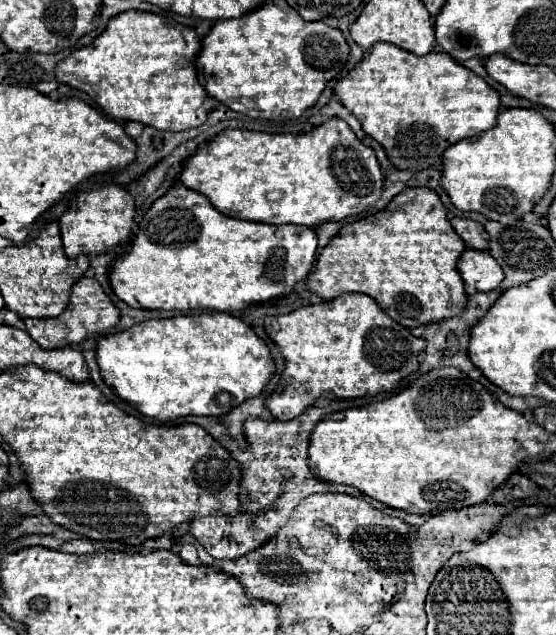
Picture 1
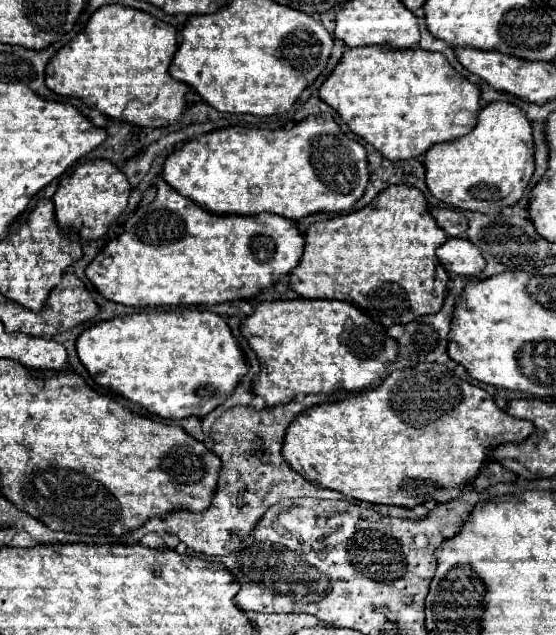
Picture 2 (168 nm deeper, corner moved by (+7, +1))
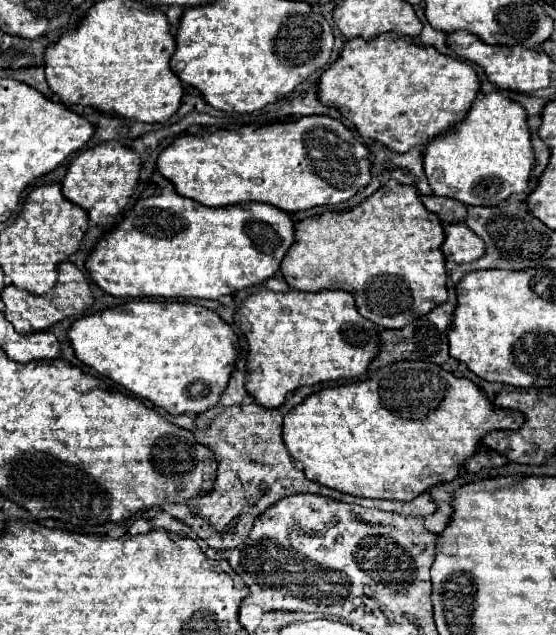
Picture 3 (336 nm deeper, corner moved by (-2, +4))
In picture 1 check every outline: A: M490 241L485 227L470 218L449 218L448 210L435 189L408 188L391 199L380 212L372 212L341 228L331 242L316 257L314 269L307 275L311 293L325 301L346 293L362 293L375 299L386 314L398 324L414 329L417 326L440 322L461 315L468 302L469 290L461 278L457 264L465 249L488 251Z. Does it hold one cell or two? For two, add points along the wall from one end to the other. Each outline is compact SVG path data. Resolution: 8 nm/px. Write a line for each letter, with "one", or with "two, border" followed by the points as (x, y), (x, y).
A: two, border (450, 218), (451, 226), (468, 246)

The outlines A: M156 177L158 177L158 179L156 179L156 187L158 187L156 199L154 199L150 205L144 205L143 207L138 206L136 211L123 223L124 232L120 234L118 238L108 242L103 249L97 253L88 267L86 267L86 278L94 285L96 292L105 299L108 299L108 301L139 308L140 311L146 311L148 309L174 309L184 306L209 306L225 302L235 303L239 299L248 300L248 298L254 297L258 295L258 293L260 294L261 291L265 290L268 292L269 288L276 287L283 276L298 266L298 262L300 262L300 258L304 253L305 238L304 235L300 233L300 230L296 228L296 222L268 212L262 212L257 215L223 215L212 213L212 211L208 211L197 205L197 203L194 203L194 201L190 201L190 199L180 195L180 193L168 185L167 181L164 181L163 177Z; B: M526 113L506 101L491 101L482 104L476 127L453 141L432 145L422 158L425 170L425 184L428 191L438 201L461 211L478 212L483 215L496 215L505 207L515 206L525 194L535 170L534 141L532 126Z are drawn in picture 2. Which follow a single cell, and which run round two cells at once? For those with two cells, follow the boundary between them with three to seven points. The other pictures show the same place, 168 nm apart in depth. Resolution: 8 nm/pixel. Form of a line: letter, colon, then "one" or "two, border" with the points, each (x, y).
A: one
B: one

